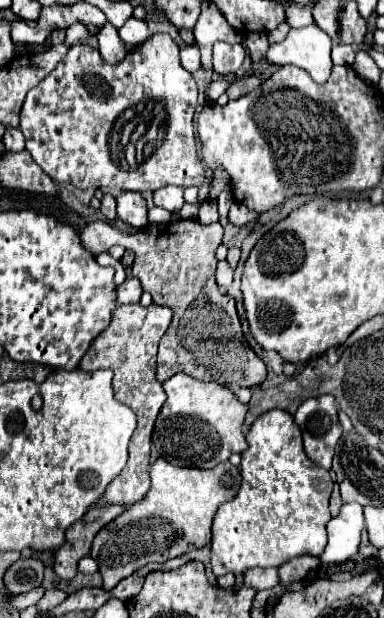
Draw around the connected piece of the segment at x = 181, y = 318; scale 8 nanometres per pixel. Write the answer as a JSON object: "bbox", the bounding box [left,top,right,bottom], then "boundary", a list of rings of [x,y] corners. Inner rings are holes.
{"bbox":[82,219,266,387],"boundary":[[[96,219],[90,221],[82,231],[84,245],[94,253],[107,252],[112,245],[122,245],[126,249],[132,249],[136,253],[134,259],[134,275],[140,279],[142,289],[152,293],[152,301],[158,305],[168,305],[174,311],[172,323],[164,337],[160,339],[158,349],[158,381],[164,383],[178,371],[188,373],[200,381],[218,381],[222,385],[240,385],[240,387],[256,387],[266,379],[266,365],[264,361],[250,349],[250,345],[244,341],[242,323],[236,311],[236,301],[222,293],[216,283],[216,249],[222,243],[222,227],[220,223],[212,223],[208,227],[198,225],[198,221],[170,221],[164,225],[148,225],[144,231],[126,235],[112,227],[112,223]]]}

